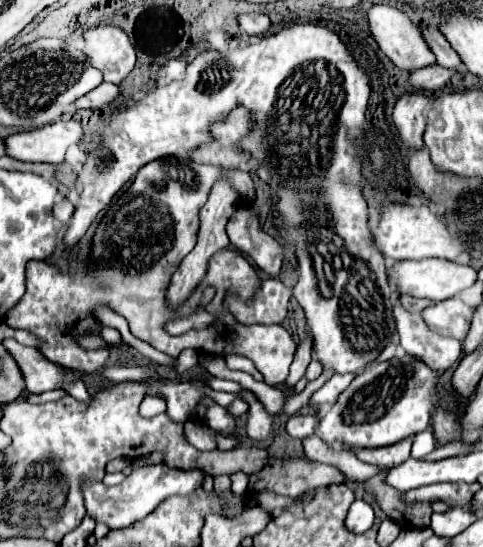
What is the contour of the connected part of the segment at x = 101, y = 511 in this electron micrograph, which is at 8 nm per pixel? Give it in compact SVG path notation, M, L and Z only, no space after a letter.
M156 464L156 466L136 468L118 486L106 486L104 482L96 482L96 480L82 480L82 496L88 514L96 522L106 522L114 530L114 528L126 528L146 518L152 510L156 510L164 500L172 496L190 496L194 490L198 490L204 484L204 478L206 472L202 468L182 470L182 468L170 468L166 464Z

